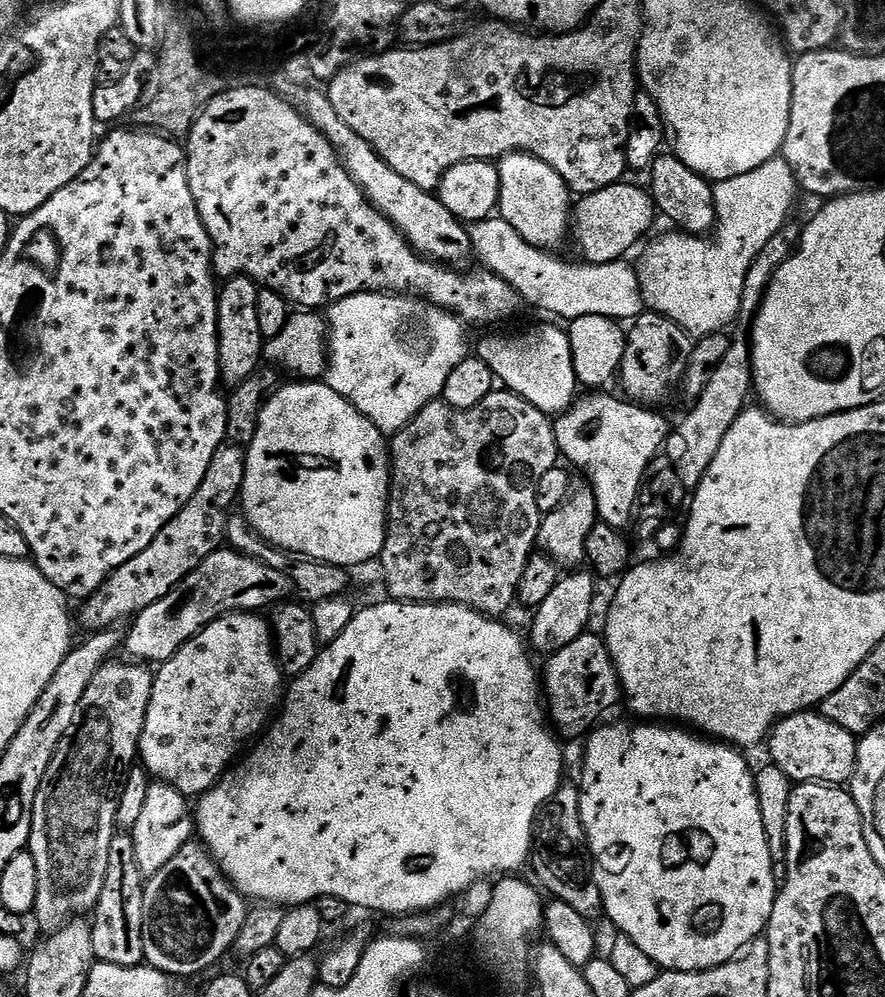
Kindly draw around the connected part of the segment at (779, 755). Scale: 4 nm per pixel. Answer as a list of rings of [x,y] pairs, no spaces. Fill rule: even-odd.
[[[819,710],[796,712],[793,716],[788,716],[775,724],[766,741],[767,748],[769,754],[772,755],[769,756],[771,763],[796,784],[847,785],[851,781],[858,762],[858,737],[850,734],[850,730],[842,730],[842,726],[830,722],[830,718],[826,718]]]

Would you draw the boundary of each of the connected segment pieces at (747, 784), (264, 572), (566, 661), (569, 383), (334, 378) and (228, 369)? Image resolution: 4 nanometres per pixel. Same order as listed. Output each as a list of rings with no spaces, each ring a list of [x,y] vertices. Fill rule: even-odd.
[[[664,722],[608,723],[601,723],[587,737],[584,773],[578,779],[582,826],[588,835],[587,846],[592,858],[590,875],[595,880],[604,903],[603,915],[612,919],[619,935],[629,936],[634,946],[640,947],[645,954],[650,954],[650,958],[654,958],[661,969],[669,972],[705,972],[736,959],[752,941],[765,935],[778,891],[778,872],[776,876],[772,869],[774,861],[766,830],[762,826],[762,810],[758,810],[754,768],[744,761],[743,751],[715,738],[705,738],[684,726],[669,726]]]
[[[227,546],[221,547],[219,552],[210,554],[210,558],[206,558],[206,562],[198,566],[198,570],[194,570],[182,583],[174,586],[174,590],[170,590],[166,598],[162,598],[154,606],[146,606],[146,610],[142,610],[134,617],[130,624],[132,629],[127,629],[122,652],[128,655],[125,657],[148,666],[165,664],[167,660],[174,658],[174,654],[178,654],[178,650],[182,650],[182,646],[186,646],[186,642],[190,642],[203,628],[210,626],[210,622],[229,616],[232,612],[259,613],[264,610],[260,608],[266,607],[267,604],[276,606],[287,601],[291,597],[288,595],[293,595],[293,592],[292,582],[283,572],[274,570],[254,558],[246,558],[233,552]]]
[[[592,630],[586,631],[578,638],[574,638],[574,642],[570,642],[570,646],[562,646],[562,650],[547,657],[545,664],[548,665],[542,668],[542,692],[546,697],[546,712],[555,731],[565,741],[567,741],[566,739],[576,740],[579,736],[581,738],[587,737],[607,717],[604,715],[622,700],[618,670],[612,661],[608,643],[604,640],[603,635],[596,633],[595,636],[594,632]]]
[[[546,324],[528,331],[523,337],[490,336],[488,334],[475,345],[475,355],[486,363],[493,377],[507,391],[542,410],[549,416],[557,416],[571,408],[577,399],[580,384],[578,369],[573,366],[572,342],[569,333]]]
[[[359,292],[350,298],[342,298],[337,304],[331,305],[327,309],[326,327],[328,330],[328,352],[330,353],[326,383],[338,394],[342,394],[342,398],[346,398],[346,402],[353,404],[366,418],[370,418],[370,422],[374,422],[374,426],[378,426],[378,430],[385,434],[400,432],[426,405],[432,403],[433,400],[441,399],[444,395],[446,378],[450,378],[450,370],[454,370],[454,366],[458,366],[458,362],[462,362],[470,355],[468,336],[464,333],[466,328],[459,316],[449,312],[447,308],[438,308],[435,304],[429,304],[427,300],[413,298],[407,294]]]
[[[234,276],[228,284],[219,289],[216,309],[218,326],[216,333],[220,339],[218,358],[220,359],[220,379],[229,389],[236,389],[261,367],[260,355],[264,352],[266,341],[262,330],[258,330],[258,294],[260,288],[246,276]]]

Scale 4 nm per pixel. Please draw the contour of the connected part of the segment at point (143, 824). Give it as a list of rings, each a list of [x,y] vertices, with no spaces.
[[[165,780],[149,783],[142,814],[138,817],[138,822],[134,822],[130,835],[141,874],[145,878],[158,874],[166,862],[170,862],[170,858],[174,858],[193,839],[194,808],[189,797],[183,796],[175,784],[168,784]]]

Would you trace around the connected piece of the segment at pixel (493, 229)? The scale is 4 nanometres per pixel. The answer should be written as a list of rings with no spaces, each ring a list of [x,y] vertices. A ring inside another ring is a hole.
[[[499,218],[479,220],[468,228],[468,234],[475,259],[480,259],[487,271],[510,282],[527,307],[529,304],[540,312],[561,316],[565,322],[586,318],[590,314],[617,322],[631,322],[646,310],[637,265],[628,264],[627,259],[605,264],[566,264],[554,257],[556,255],[526,242],[510,222]]]

